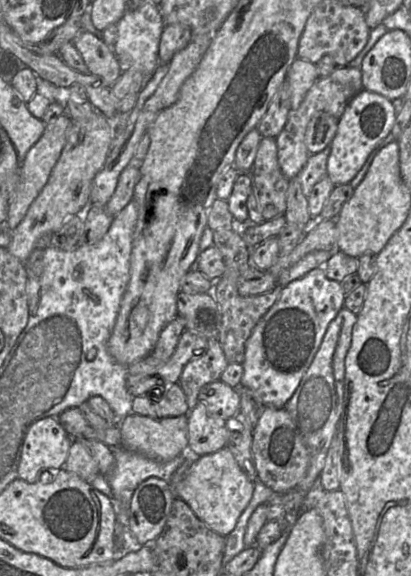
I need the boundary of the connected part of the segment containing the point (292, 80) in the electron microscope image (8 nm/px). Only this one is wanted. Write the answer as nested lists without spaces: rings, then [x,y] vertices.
[[[296,58],[286,74],[290,88],[290,109],[296,109],[319,78],[317,67],[308,60]]]

